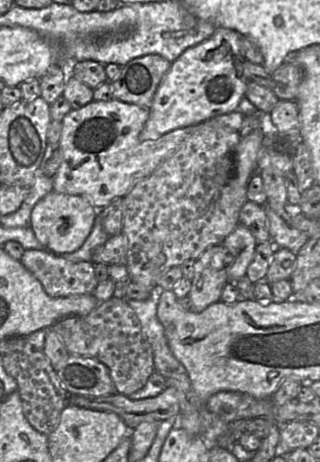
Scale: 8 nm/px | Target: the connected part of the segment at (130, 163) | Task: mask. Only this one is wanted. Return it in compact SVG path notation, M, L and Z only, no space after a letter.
M114 98L111 101L92 101L80 109L72 109L62 120L61 137L58 143L62 161L53 176L53 191L83 196L97 210L103 209L114 199L124 198L139 181L150 176L196 130L196 126L191 125L170 131L158 139L141 141L139 134L148 117L148 108Z

